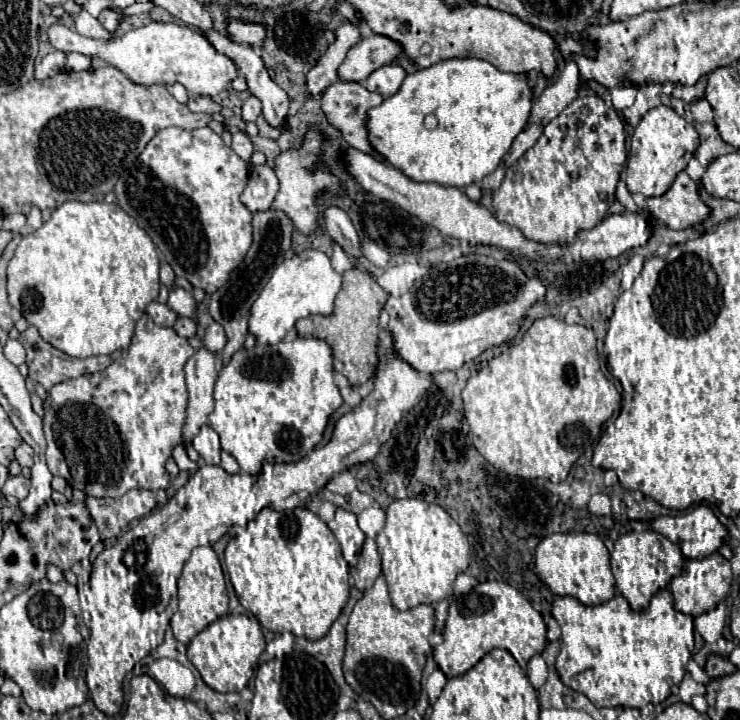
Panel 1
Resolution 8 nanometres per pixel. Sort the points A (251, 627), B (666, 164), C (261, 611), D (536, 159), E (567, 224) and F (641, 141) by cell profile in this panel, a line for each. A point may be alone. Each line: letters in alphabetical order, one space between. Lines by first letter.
A
B F
C
D E

